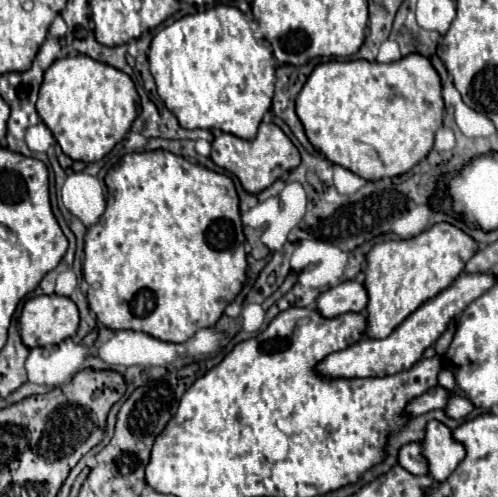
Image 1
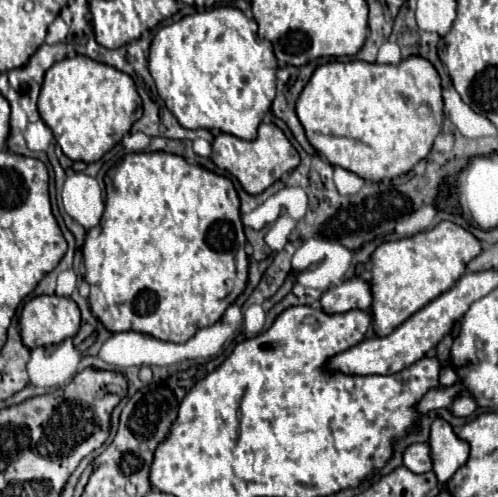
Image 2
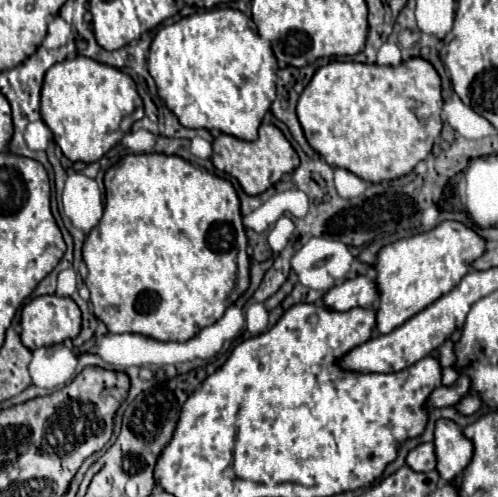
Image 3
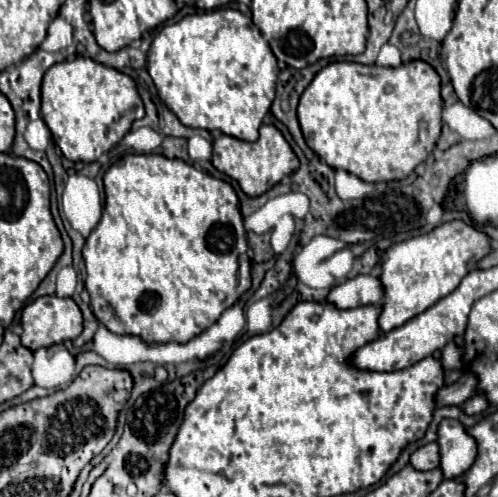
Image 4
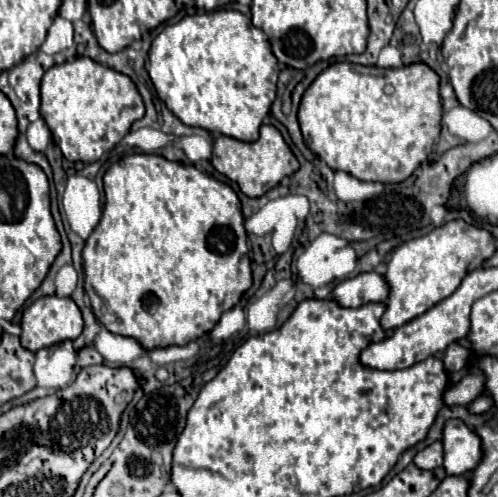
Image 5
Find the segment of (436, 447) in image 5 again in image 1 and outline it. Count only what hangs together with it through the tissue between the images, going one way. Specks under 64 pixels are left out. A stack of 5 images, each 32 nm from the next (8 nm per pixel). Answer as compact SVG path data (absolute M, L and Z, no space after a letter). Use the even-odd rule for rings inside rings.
M416 442L404 444L400 448L398 462L404 470L408 470L414 476L422 476L428 470L428 464L424 464L424 456L420 456L420 444L416 444Z

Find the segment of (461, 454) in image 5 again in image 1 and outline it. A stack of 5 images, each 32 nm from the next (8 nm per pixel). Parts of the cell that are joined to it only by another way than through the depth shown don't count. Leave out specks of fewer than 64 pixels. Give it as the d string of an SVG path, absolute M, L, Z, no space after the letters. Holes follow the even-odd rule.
M436 420L426 424L426 434L420 444L422 456L428 462L428 474L434 480L444 480L444 476L448 476L448 472L452 472L452 468L456 468L456 464L464 458L464 448L452 440L450 428Z

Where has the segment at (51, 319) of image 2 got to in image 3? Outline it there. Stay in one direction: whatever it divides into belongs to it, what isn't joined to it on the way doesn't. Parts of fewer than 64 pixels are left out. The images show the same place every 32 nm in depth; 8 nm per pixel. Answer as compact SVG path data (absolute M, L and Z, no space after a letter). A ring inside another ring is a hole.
M38 296L34 300L30 300L24 308L22 308L22 318L20 318L20 326L22 326L22 344L30 350L36 350L40 346L52 346L52 344L60 344L68 338L76 338L82 326L82 318L80 318L80 308L76 306L76 302L72 298L60 298L60 296Z

